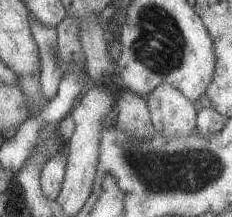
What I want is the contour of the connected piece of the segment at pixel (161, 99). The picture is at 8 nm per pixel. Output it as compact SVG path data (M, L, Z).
M163 83L156 86L145 102L151 124L159 136L187 136L196 128L196 112L192 102L177 88Z

